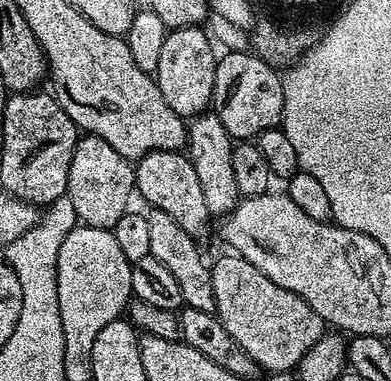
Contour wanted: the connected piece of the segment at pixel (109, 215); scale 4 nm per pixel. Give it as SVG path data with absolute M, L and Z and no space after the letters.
M82 134L71 157L71 169L67 177L67 202L73 207L78 220L86 227L112 231L115 221L130 210L129 198L135 195L135 167L124 159L107 141L98 135Z

